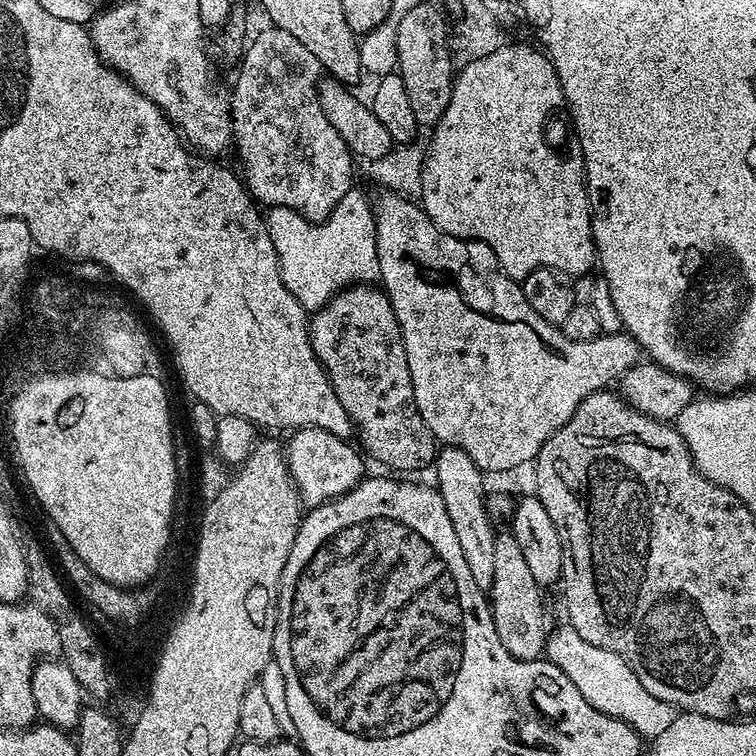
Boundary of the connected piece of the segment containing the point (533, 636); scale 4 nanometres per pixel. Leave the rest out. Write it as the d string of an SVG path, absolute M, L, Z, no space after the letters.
M501 531L494 542L494 582L490 589L490 607L494 630L498 630L498 638L502 638L502 646L506 646L506 650L519 660L539 660L546 652L550 632L547 627L544 629L544 600L540 597L540 592L542 586L534 582L534 574L526 562L526 557L522 555L518 542L512 537L511 531Z

